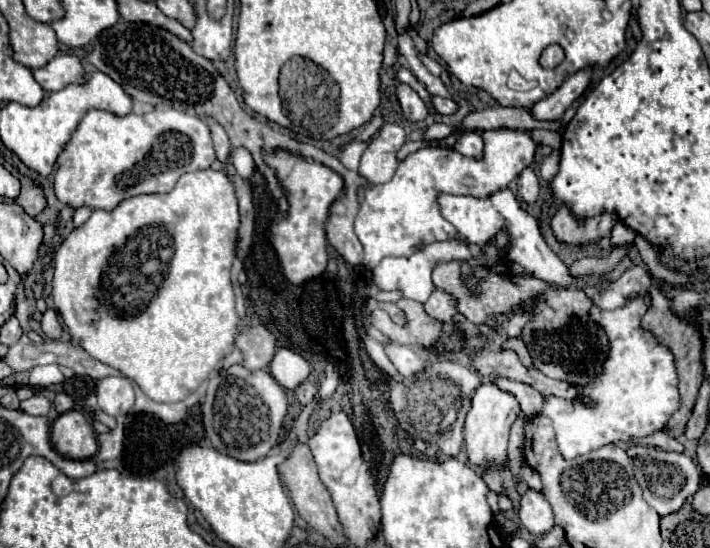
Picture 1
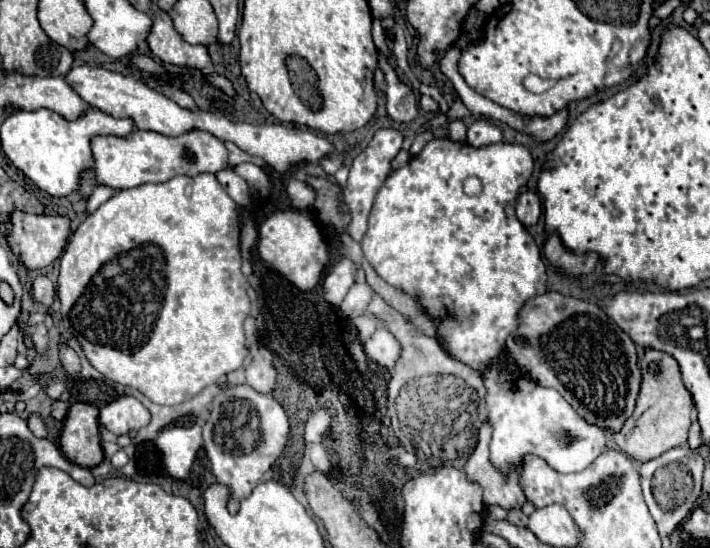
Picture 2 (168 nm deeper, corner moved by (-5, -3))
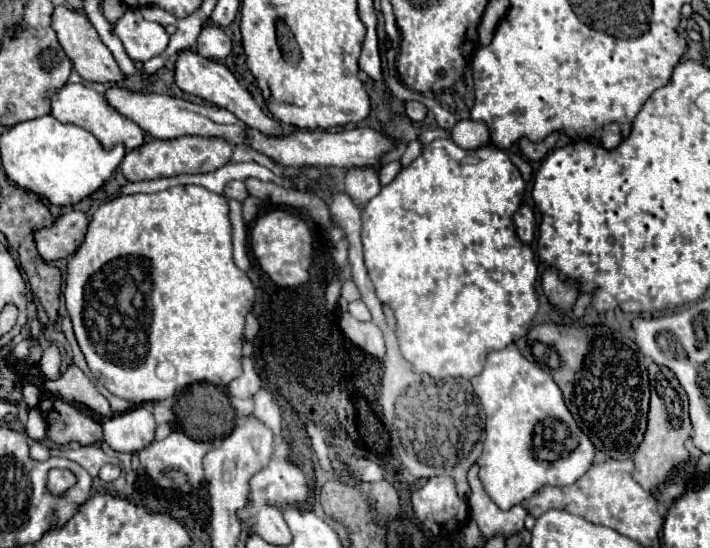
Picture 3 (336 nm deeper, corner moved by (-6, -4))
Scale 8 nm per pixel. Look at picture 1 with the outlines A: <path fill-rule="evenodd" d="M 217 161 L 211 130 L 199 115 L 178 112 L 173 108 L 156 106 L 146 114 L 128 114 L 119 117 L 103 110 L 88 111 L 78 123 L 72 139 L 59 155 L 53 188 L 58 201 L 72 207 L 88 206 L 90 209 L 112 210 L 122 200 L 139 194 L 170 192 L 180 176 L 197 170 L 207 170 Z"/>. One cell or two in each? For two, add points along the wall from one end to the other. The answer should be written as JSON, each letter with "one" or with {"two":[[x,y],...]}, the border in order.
{"A":"one"}

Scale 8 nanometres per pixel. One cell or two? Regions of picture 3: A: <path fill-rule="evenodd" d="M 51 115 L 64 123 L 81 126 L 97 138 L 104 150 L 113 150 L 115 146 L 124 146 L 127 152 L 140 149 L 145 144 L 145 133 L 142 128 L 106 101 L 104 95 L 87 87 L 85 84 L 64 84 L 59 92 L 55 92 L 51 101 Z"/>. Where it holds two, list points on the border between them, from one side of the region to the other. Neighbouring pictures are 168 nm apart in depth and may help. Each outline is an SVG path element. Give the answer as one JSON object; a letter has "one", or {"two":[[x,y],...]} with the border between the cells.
{"A":"one"}

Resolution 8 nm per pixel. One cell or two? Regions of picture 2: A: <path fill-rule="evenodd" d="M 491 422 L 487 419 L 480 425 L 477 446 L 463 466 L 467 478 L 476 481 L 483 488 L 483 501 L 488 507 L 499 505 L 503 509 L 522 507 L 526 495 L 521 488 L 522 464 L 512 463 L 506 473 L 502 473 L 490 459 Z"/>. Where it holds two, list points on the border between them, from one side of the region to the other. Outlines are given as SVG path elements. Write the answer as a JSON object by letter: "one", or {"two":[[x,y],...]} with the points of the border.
{"A":"one"}

